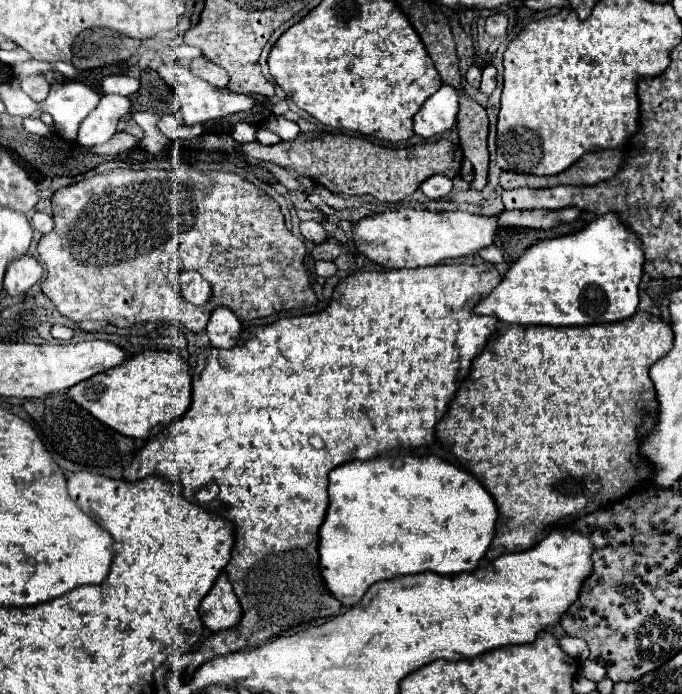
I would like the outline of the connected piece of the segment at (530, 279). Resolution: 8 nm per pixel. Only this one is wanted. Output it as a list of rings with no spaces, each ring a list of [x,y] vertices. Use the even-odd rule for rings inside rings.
[[[605,214],[577,234],[531,246],[511,264],[499,286],[479,300],[475,314],[495,316],[509,324],[585,326],[619,322],[637,312],[641,276],[643,250],[639,238],[621,224],[619,216]]]

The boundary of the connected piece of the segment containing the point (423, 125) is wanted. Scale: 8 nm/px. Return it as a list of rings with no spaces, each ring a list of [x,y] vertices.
[[[443,84],[431,98],[425,100],[421,110],[415,114],[415,134],[431,138],[451,130],[457,122],[457,92],[455,88]]]

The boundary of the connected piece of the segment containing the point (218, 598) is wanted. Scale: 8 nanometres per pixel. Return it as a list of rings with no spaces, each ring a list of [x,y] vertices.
[[[221,572],[217,576],[211,592],[207,592],[207,596],[201,600],[199,616],[201,616],[203,624],[213,632],[231,628],[239,622],[239,616],[241,616],[239,600],[237,600],[225,572]]]

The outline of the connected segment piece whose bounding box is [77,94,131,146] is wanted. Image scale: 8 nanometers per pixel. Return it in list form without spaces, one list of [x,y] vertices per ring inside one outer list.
[[[103,94],[99,106],[81,122],[77,142],[95,146],[107,142],[117,132],[117,122],[131,110],[131,100],[119,94]]]

